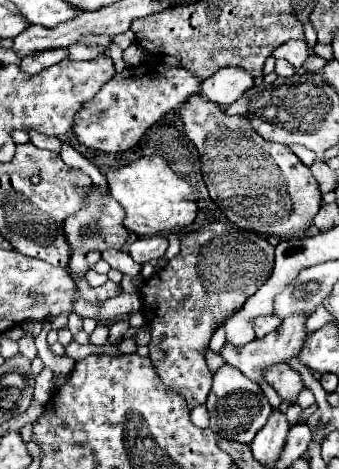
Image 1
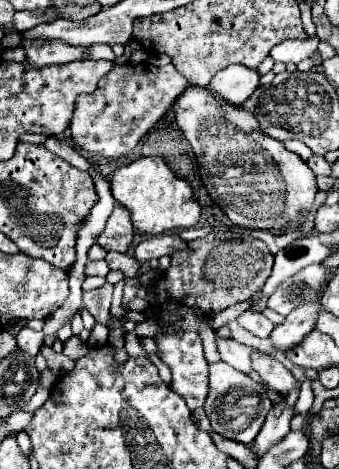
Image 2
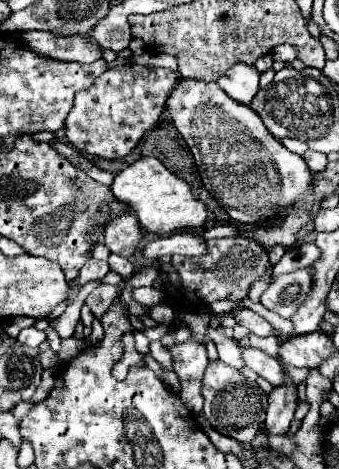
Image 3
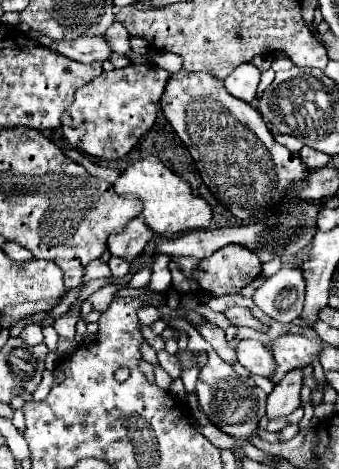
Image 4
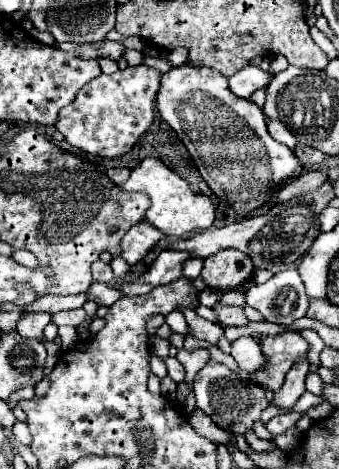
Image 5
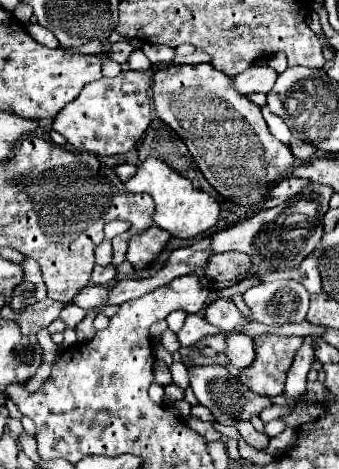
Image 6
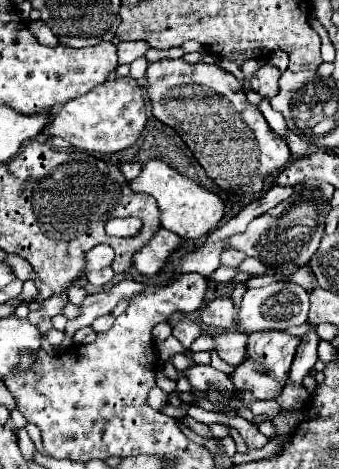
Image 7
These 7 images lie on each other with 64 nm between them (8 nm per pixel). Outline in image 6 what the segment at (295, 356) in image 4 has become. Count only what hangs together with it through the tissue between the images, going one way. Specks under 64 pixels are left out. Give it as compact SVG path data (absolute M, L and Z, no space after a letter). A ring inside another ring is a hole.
M262 334L254 338L256 358L238 376L258 396L278 396L284 392L286 372L292 364L296 350L302 346L298 336Z

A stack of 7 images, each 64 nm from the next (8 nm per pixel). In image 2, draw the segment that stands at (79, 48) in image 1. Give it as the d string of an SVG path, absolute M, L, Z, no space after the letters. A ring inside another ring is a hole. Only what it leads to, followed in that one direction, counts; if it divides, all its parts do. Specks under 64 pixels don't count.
M94 44L94 46L88 46L88 54L86 58L92 58L92 60L114 60L114 52L108 44Z

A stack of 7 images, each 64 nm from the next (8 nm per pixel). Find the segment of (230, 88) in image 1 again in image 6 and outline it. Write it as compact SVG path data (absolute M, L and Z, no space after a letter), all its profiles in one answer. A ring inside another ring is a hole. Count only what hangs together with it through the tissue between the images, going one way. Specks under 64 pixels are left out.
M250 66L248 70L240 72L234 78L236 90L242 94L250 94L250 92L262 92L268 94L276 82L278 72L270 66Z

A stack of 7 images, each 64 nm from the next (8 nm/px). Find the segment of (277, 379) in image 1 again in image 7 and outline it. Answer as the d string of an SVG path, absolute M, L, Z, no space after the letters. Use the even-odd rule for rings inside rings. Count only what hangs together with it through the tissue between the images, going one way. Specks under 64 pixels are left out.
M222 332L222 334L210 334L214 338L214 352L218 352L218 356L230 364L236 366L240 364L240 360L244 360L244 352L246 352L246 340L248 336L240 336L240 332Z

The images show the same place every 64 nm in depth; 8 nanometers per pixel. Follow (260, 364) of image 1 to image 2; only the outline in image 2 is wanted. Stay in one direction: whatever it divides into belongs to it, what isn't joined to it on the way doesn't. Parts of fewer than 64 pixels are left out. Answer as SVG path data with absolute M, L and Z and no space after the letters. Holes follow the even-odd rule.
M316 300L316 302L306 302L298 306L294 312L290 312L286 316L286 324L276 326L270 334L270 340L274 342L274 346L280 352L288 352L296 344L300 344L300 340L304 340L304 336L314 330L320 310L322 310L322 304ZM222 338L218 340L218 348L220 348L220 358L224 362L228 362L232 368L248 374L250 372L250 354L256 352L254 348L242 346L232 338Z

